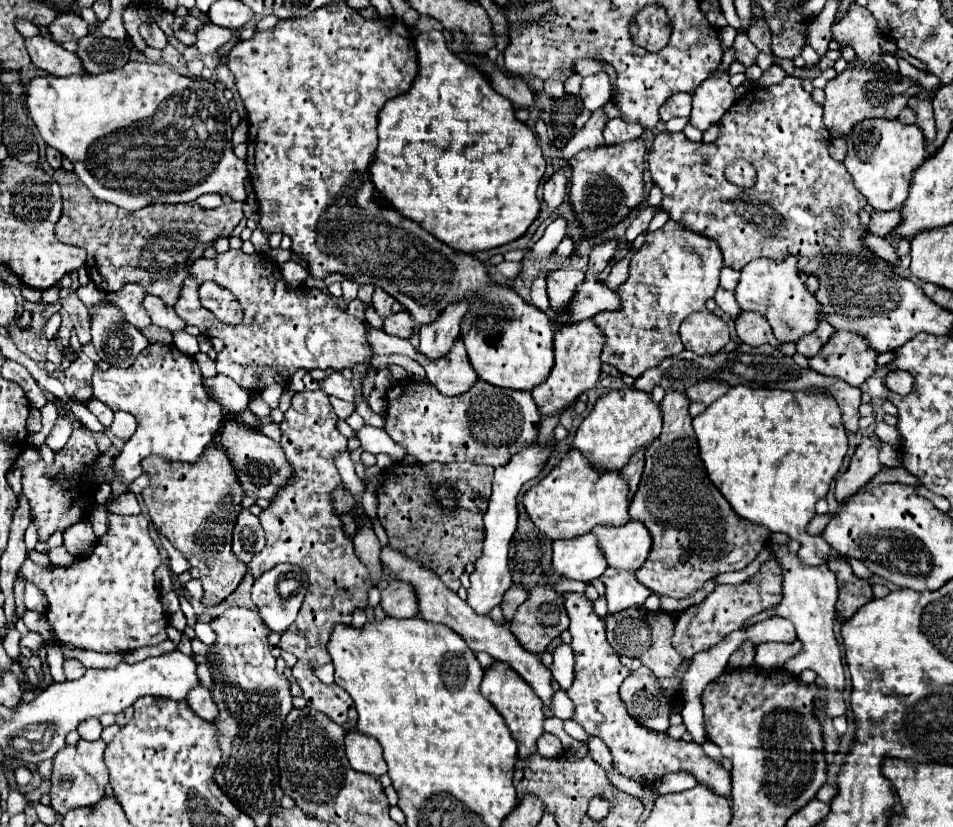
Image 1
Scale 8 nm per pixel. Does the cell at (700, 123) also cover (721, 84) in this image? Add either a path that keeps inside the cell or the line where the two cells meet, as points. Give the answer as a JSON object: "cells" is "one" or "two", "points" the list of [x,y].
{"cells":"one","points":[[715,89]]}

